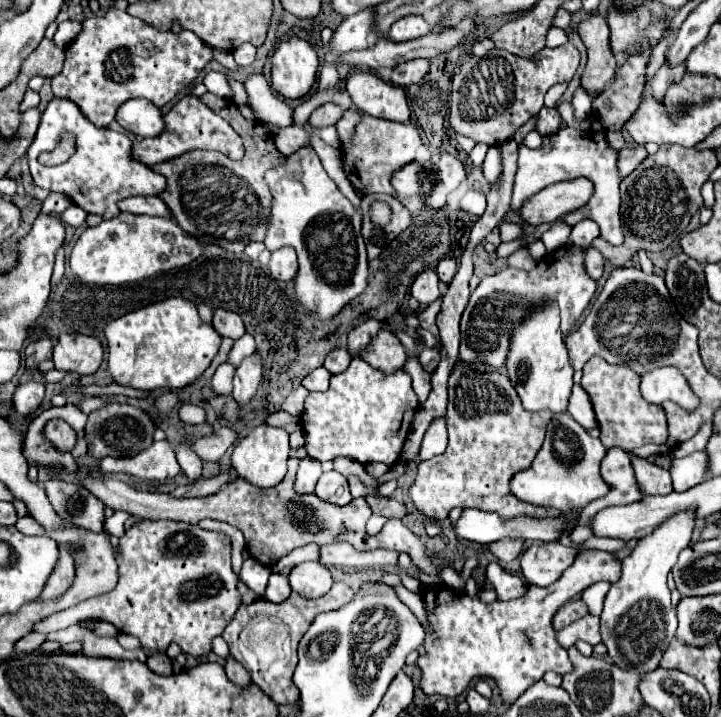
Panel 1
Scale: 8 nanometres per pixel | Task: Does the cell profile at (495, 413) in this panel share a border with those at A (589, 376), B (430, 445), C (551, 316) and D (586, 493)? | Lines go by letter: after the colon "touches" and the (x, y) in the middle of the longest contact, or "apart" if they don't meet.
A: apart
B: touches (447, 441)
C: touches (520, 398)
D: touches (529, 467)

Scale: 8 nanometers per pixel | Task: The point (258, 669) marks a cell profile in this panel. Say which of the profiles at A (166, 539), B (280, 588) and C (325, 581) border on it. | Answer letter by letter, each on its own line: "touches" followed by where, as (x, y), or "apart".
A: touches (231, 619)
B: touches (276, 602)
C: touches (313, 598)

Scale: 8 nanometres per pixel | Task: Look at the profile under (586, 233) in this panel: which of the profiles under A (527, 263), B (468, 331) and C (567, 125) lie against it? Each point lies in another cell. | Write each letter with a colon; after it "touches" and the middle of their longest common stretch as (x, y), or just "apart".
A: apart
B: touches (576, 245)
C: touches (593, 220)

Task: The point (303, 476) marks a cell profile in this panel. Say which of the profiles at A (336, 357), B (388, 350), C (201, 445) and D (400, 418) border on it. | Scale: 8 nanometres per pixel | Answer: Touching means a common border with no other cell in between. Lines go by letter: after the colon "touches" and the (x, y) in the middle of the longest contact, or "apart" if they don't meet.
A: apart
B: apart
C: apart
D: touches (315, 458)

